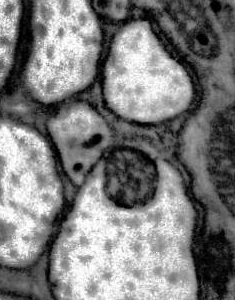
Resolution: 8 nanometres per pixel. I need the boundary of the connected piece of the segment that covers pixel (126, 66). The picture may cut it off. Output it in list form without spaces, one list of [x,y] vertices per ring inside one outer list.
[[[130,18],[130,20],[120,24],[118,32],[114,34],[114,38],[110,42],[108,56],[106,56],[104,66],[102,66],[102,90],[104,90],[106,106],[114,114],[118,114],[124,120],[138,122],[138,124],[162,124],[162,122],[168,122],[168,120],[180,116],[182,112],[186,112],[192,106],[194,96],[196,96],[196,88],[194,88],[190,72],[162,44],[160,36],[152,30],[150,18]]]

